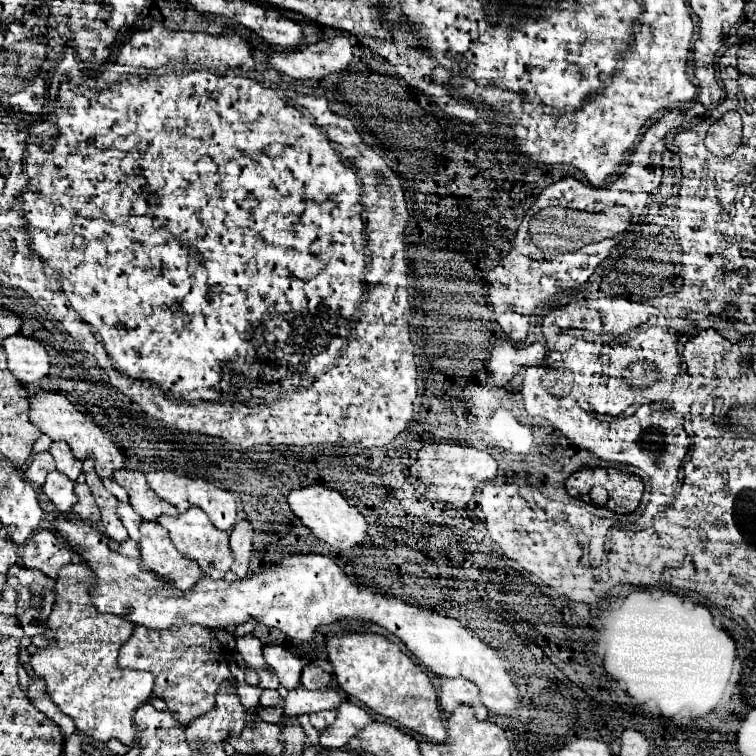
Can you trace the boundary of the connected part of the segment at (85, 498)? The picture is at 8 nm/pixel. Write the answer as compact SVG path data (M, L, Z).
M76 483L74 487L76 495L78 495L78 503L72 507L72 515L82 519L82 521L88 521L88 523L98 523L100 521L100 511L98 511L98 505L88 489L86 483Z

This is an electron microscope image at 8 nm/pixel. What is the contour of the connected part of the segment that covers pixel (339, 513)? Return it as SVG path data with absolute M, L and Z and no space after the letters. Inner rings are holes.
M306 485L304 489L292 489L288 493L288 505L292 509L292 513L304 523L304 521L314 521L312 523L312 535L318 537L320 541L344 551L344 549L352 549L352 545L360 545L360 541L364 541L364 537L368 537L368 523L364 519L364 515L350 505L342 493L328 489L324 485Z

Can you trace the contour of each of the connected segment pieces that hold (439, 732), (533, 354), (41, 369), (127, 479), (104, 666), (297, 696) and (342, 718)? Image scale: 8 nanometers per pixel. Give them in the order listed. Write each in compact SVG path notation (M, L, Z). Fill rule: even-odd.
M348 633L334 637L334 643L326 643L326 649L328 661L334 667L334 677L344 693L356 697L374 713L412 729L428 741L444 741L446 733L440 719L442 711L438 705L436 689L428 675L416 663L412 663L412 659L404 655L396 643L384 635Z
M506 341L494 345L488 364L494 383L498 387L504 387L520 370L526 370L529 366L544 365L544 361L546 350L539 342L517 348L514 343Z
M18 333L4 339L2 347L8 359L8 369L18 381L30 383L48 375L48 353L36 339Z
M116 469L114 479L128 491L130 505L136 513L142 515L142 519L154 521L160 513L172 513L176 515L176 507L158 497L146 483L146 477L142 471L136 469Z
M70 563L60 569L60 575L56 579L56 603L46 621L48 629L44 631L44 637L52 643L44 649L38 649L32 655L30 663L32 663L34 673L40 679L44 679L46 693L52 699L52 703L60 707L64 715L74 719L76 731L100 743L118 739L124 745L132 745L136 739L136 725L132 717L136 709L152 697L154 677L148 671L130 671L130 669L120 669L116 665L118 651L132 635L134 625L120 617L108 617L108 615L96 613L96 607L92 605L92 599L88 597L88 581L92 581L92 577L88 577L88 567L84 563Z
M298 687L298 689L292 689L288 693L284 713L288 717L296 717L300 713L314 713L314 711L322 711L322 709L336 709L342 701L344 701L344 697L338 691L334 691L334 689L308 691L304 687Z
M344 701L336 711L336 721L320 733L320 745L326 749L330 749L330 747L342 749L346 745L346 741L368 723L372 723L372 717L364 709L350 705L350 701Z

